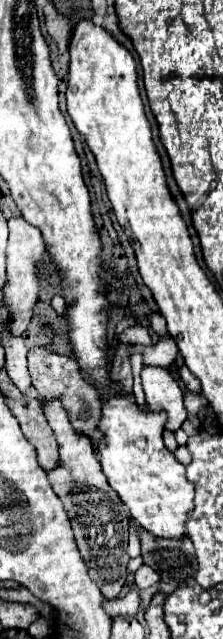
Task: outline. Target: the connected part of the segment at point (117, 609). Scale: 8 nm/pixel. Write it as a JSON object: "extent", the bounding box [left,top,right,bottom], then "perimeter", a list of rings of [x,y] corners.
{"extent":[104,589,140,619],"perimeter":[[[134,589],[128,591],[124,597],[104,601],[104,609],[112,619],[114,617],[136,617],[138,607],[140,607],[140,595]]]}

